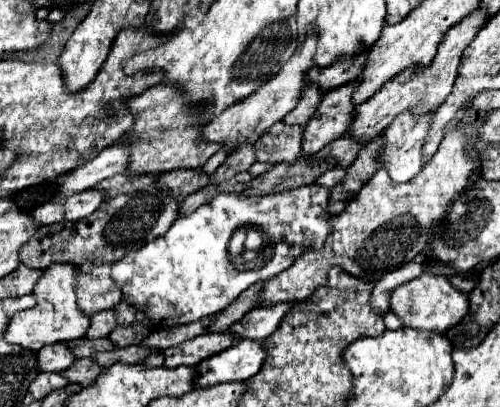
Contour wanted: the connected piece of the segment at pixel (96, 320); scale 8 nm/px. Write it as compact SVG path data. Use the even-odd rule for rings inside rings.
M108 309L108 311L104 311L104 313L94 313L94 315L92 315L90 329L86 331L86 337L88 337L88 339L108 337L110 331L114 329L114 325L118 325L118 321L116 321L116 311L114 311L114 309Z

